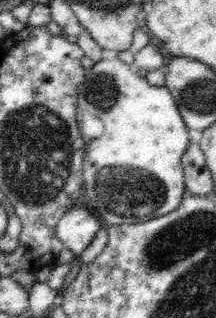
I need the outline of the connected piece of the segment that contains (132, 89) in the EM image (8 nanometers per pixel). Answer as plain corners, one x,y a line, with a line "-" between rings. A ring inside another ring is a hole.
108,55
100,64
96,63
91,69
86,69
86,71
87,75
85,83
79,88
78,95
79,127
86,127
86,121
98,119
98,121
102,121
102,135
100,135
100,137
94,137
94,139
88,139
88,163
84,163
84,185
86,185
86,197
84,198
84,203
90,203
90,207
88,207
88,209
91,212
94,211
94,213
98,216
104,230
100,230
99,233
96,234
95,241
93,241
91,245
88,246
87,249
80,255
80,261
84,264
94,261
96,256
102,253
102,250
107,245
107,228
110,226
145,222
149,219
170,214
172,211
176,211
176,207
180,207
180,203
182,203
182,195
184,195
184,191
187,190
184,185
184,166
182,166
182,157
188,150
190,141
195,135
190,131
190,129
188,129
186,123
184,123
184,118
182,117
182,114
180,114
180,110
176,105
176,100
172,98
169,90
165,86
155,87
154,85
149,85
148,81
144,77
139,77
133,66
126,65
126,63
123,63
120,59
113,55

